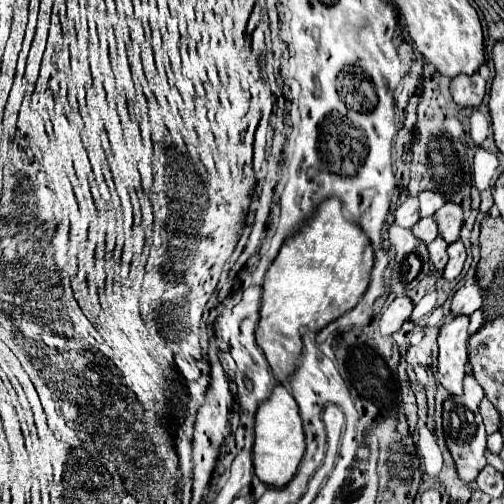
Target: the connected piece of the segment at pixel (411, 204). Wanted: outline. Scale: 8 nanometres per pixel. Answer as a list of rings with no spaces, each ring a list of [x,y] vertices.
[[[408,197],[396,211],[394,211],[394,223],[406,229],[412,229],[418,223],[418,199]]]

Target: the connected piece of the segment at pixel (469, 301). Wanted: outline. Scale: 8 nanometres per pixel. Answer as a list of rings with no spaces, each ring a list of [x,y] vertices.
[[[470,277],[452,297],[452,313],[454,315],[470,315],[482,305],[482,287],[476,277]]]

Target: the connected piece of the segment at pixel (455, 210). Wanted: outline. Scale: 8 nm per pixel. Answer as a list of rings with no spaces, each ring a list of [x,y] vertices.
[[[446,203],[434,213],[434,221],[438,225],[438,231],[446,243],[454,243],[460,237],[462,227],[462,209],[456,203]]]

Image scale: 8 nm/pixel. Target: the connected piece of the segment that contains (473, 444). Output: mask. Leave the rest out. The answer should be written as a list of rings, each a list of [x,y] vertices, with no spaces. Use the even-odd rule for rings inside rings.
[[[468,371],[464,377],[464,393],[462,395],[452,395],[444,401],[444,437],[446,437],[446,445],[456,461],[458,467],[458,475],[462,481],[474,481],[478,471],[486,465],[484,459],[484,449],[486,449],[486,431],[484,431],[484,423],[482,417],[478,413],[478,405],[482,401],[484,393],[482,387],[474,381],[472,373]]]

